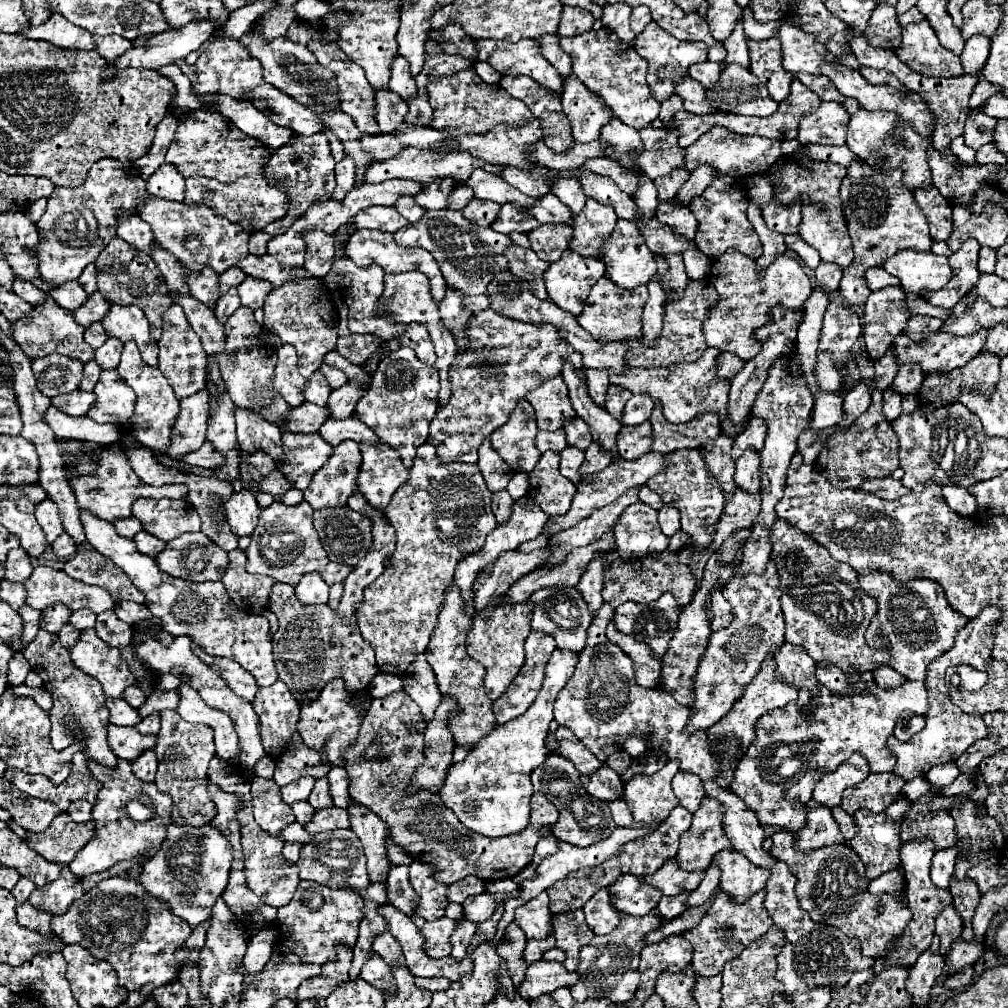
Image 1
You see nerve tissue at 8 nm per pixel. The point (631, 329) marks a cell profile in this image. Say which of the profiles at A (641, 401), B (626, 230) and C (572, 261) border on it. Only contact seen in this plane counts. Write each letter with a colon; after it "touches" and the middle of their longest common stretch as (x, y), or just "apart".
A: apart
B: touches (623, 288)
C: touches (588, 295)

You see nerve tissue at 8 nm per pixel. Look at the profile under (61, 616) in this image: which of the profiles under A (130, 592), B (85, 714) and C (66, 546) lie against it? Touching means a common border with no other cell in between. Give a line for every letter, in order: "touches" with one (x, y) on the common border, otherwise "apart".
A: apart
B: touches (48, 631)
C: apart

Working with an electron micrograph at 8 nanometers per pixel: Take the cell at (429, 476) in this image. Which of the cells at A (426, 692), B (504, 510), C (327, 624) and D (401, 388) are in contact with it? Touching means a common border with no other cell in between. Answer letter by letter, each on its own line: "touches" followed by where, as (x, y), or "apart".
A: touches (410, 661)
B: touches (492, 510)
C: touches (369, 584)
D: touches (416, 454)

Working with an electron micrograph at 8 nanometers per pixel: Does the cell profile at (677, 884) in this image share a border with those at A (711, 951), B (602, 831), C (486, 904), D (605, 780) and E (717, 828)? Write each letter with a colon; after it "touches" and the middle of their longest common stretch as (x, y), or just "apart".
A: apart
B: apart
C: apart
D: apart
E: touches (685, 868)

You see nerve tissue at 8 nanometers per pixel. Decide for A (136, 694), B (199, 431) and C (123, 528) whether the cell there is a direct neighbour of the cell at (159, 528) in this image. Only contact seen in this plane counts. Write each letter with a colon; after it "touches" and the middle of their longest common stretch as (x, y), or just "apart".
A: apart
B: apart
C: touches (138, 521)

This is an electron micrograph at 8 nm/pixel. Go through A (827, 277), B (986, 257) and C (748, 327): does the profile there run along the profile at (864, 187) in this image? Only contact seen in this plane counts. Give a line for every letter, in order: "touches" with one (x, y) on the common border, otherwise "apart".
A: touches (839, 280)
B: apart
C: apart

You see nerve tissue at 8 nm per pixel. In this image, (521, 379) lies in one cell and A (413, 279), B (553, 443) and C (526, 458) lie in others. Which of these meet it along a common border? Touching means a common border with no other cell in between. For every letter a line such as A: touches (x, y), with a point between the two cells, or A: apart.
A: touches (450, 381)
B: apart
C: touches (507, 418)

